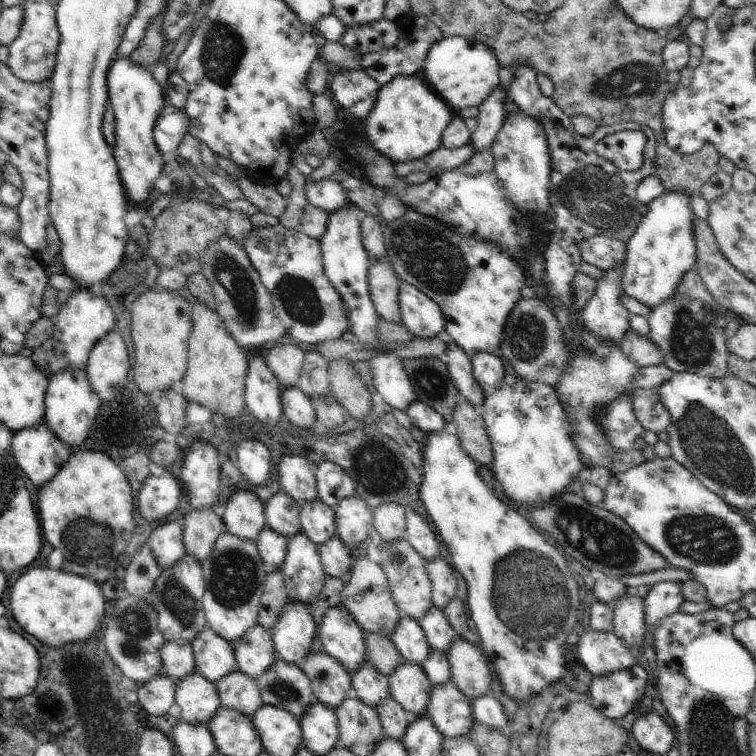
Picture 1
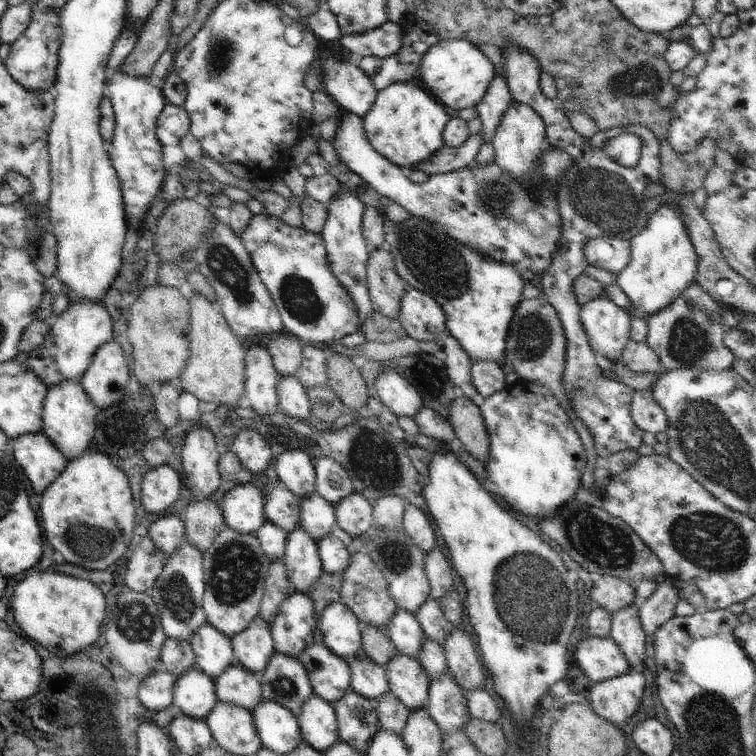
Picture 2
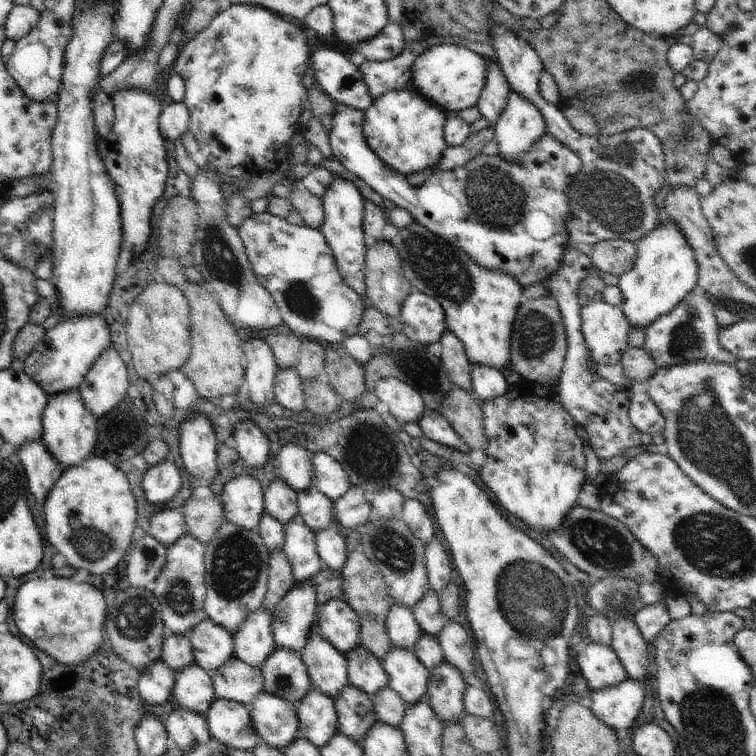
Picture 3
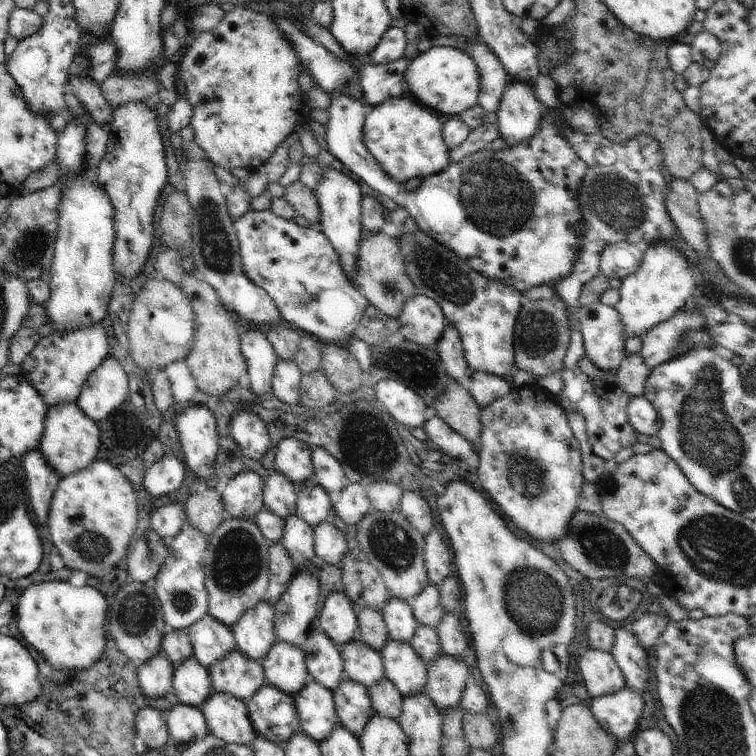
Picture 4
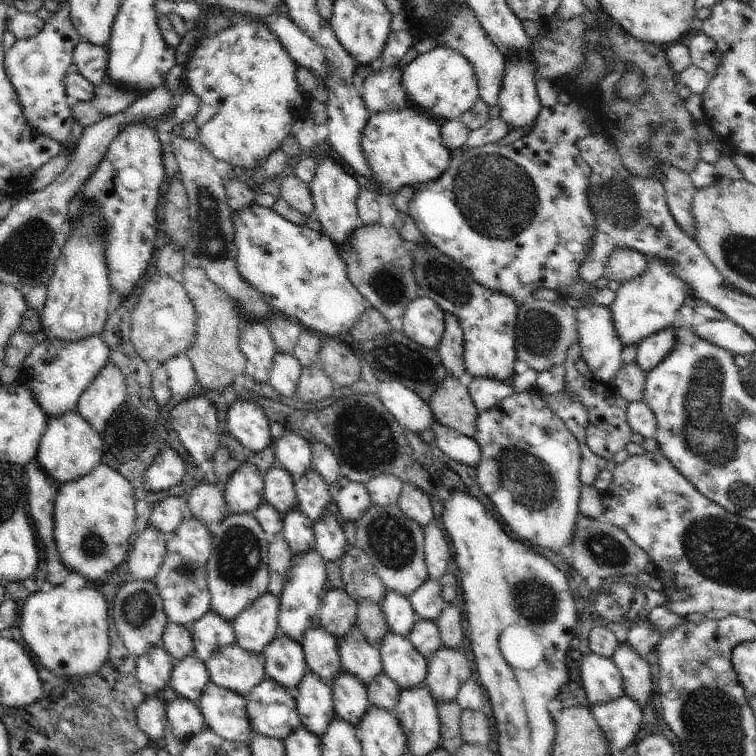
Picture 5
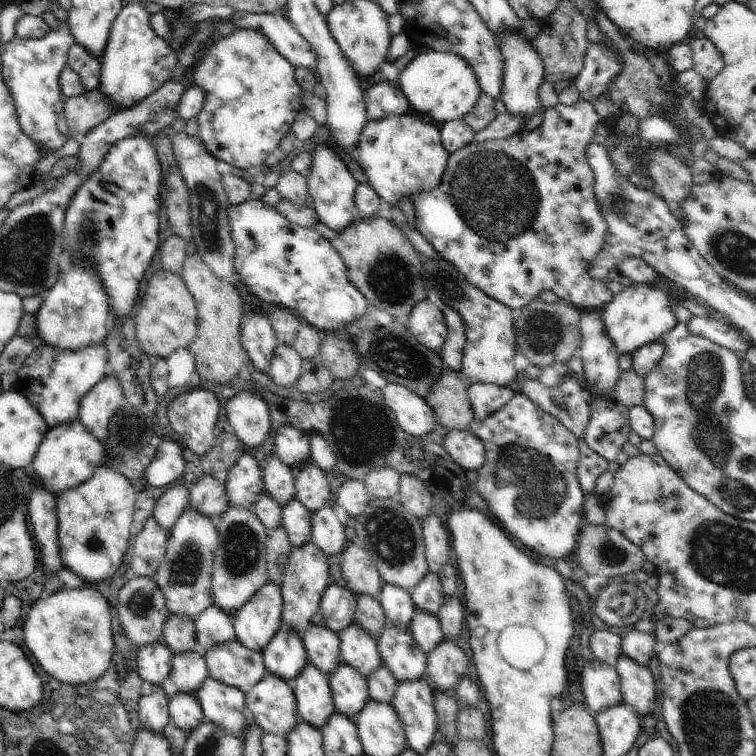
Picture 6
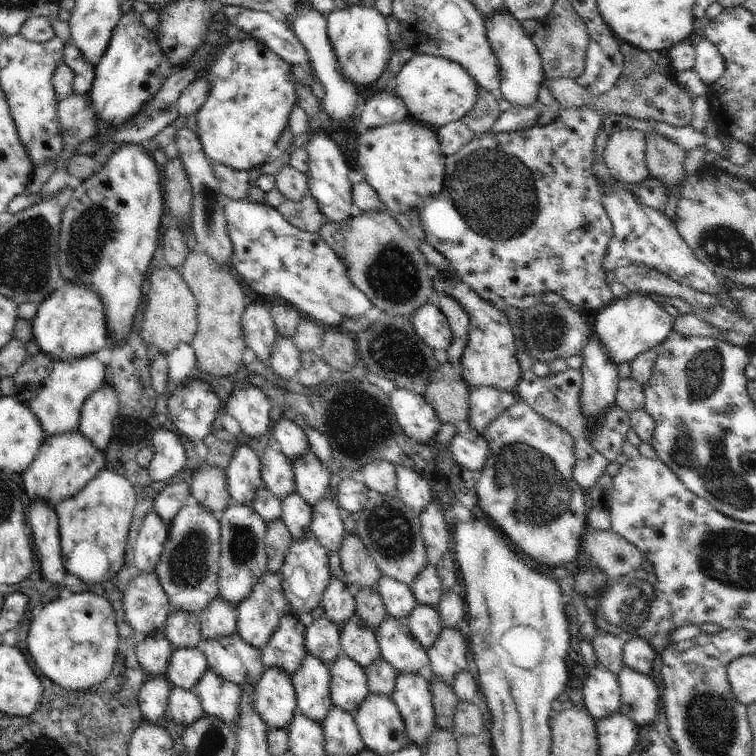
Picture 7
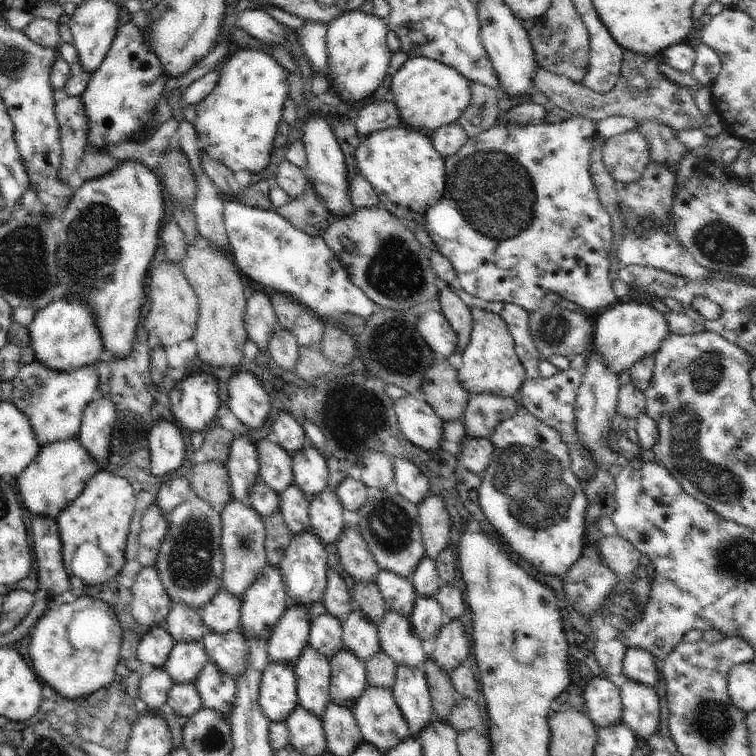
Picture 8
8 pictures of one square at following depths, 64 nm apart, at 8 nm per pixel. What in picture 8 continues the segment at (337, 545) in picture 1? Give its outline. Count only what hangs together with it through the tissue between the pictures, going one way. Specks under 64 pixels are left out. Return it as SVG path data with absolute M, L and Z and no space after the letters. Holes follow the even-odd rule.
M327 487L309 501L310 531L319 536L324 545L336 544L344 530L343 506L338 495Z

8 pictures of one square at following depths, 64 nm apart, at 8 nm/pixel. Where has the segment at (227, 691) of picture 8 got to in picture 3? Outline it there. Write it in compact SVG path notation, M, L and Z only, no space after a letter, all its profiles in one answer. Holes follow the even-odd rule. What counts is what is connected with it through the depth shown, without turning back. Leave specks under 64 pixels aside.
M216 697L205 718L211 737L229 748L253 752L259 745L265 744L254 729L250 708L246 705Z

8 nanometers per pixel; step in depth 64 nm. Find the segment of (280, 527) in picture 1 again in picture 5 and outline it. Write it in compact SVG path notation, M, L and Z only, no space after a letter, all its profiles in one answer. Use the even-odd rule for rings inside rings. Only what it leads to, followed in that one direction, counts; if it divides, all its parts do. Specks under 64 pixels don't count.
M274 464L264 476L264 481L264 501L273 505L280 515L285 516L288 511L296 508L296 479L284 471L284 468Z

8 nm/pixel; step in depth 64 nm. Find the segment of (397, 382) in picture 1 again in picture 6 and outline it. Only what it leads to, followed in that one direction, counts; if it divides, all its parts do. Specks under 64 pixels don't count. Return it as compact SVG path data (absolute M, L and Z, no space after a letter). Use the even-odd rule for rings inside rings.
M388 383L383 390L386 407L392 410L399 428L422 440L435 431L438 420L424 399L408 388Z

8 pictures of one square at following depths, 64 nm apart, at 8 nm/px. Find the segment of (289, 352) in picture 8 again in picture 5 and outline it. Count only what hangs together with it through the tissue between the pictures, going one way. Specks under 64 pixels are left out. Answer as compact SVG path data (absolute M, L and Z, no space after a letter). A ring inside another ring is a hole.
M276 352L273 360L274 364L268 382L282 398L286 398L286 402L295 402L295 393L297 392L297 385L302 375L303 367L293 354Z

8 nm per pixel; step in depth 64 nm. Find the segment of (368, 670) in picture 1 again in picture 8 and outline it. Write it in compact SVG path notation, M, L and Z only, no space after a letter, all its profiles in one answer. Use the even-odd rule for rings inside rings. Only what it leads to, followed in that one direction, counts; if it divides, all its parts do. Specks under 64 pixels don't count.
M360 608L350 611L342 622L343 648L350 650L362 662L367 663L380 650L379 626L372 624L366 613Z

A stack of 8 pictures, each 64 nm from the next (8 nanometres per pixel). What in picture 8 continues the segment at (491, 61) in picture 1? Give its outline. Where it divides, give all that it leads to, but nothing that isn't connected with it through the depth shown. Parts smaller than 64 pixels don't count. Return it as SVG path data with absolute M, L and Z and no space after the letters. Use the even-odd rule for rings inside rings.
M410 57L393 77L391 90L394 104L404 125L428 134L456 123L472 99L471 82L458 70L427 57Z

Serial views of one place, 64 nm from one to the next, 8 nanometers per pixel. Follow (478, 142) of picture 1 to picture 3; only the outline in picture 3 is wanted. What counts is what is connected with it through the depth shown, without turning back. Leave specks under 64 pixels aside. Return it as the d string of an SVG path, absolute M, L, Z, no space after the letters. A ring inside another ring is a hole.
M487 60L487 63L487 82L482 90L477 108L480 115L488 121L487 128L494 129L500 114L507 106L511 89L498 62Z

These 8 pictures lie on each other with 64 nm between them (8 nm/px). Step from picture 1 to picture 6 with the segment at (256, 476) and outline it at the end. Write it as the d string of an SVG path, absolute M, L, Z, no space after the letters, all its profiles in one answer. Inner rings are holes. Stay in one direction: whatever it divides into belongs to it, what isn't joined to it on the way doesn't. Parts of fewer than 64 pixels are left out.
M242 392L234 396L226 406L226 413L234 429L233 434L246 447L260 447L268 440L271 417L268 404L264 404L258 394Z

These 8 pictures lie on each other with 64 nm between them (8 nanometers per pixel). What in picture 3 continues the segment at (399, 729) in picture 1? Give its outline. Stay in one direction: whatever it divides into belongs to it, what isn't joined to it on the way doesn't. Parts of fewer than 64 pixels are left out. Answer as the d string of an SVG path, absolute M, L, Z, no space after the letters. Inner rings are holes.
M386 686L376 695L370 695L369 698L374 704L378 721L395 728L401 726L408 710L408 705L394 690Z

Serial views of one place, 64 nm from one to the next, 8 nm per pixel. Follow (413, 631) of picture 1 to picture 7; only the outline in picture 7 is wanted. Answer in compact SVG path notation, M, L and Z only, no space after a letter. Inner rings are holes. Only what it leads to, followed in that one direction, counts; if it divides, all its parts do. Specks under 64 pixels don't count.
M382 576L376 592L390 617L407 621L409 615L416 609L417 601L410 586L392 578Z

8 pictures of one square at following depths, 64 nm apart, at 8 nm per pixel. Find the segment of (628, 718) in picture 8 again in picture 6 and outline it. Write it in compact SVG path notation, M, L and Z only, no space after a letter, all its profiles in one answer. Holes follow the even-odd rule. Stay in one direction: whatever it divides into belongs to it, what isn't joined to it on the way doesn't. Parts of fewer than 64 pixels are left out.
M621 653L615 668L621 677L622 703L632 706L640 717L650 714L652 700L658 708L658 684L646 665L640 665Z

